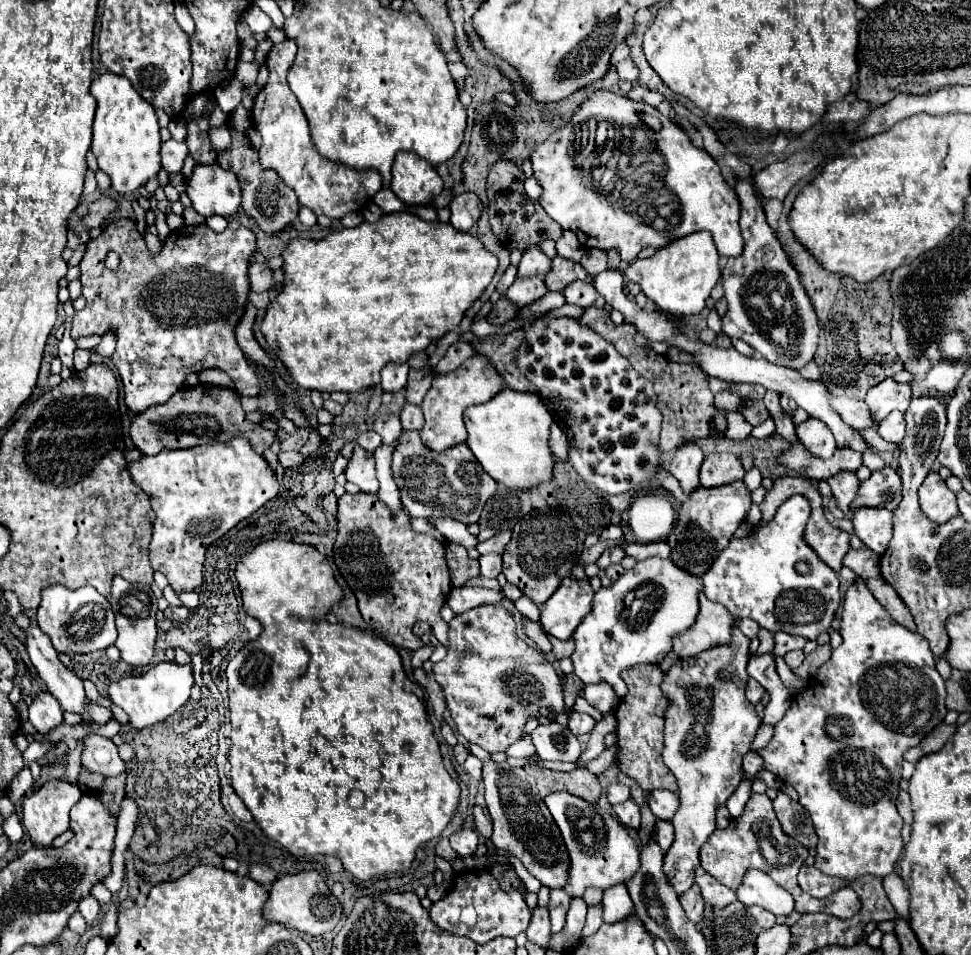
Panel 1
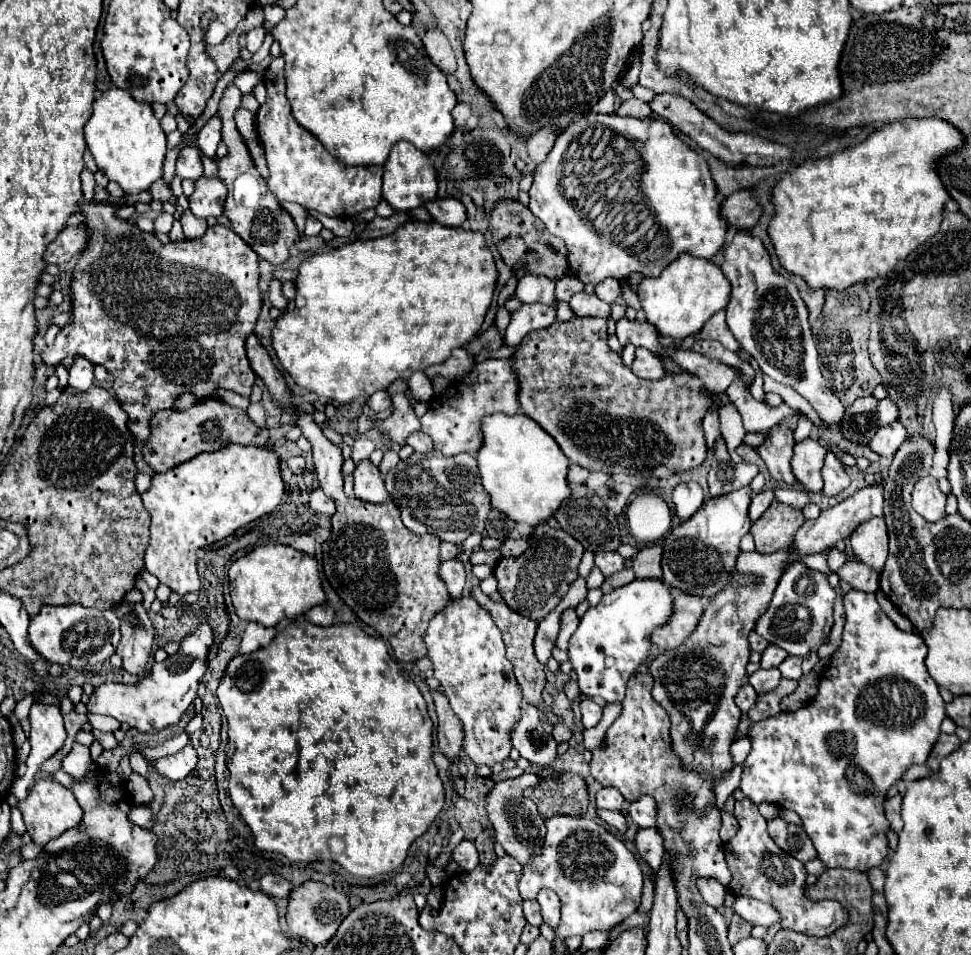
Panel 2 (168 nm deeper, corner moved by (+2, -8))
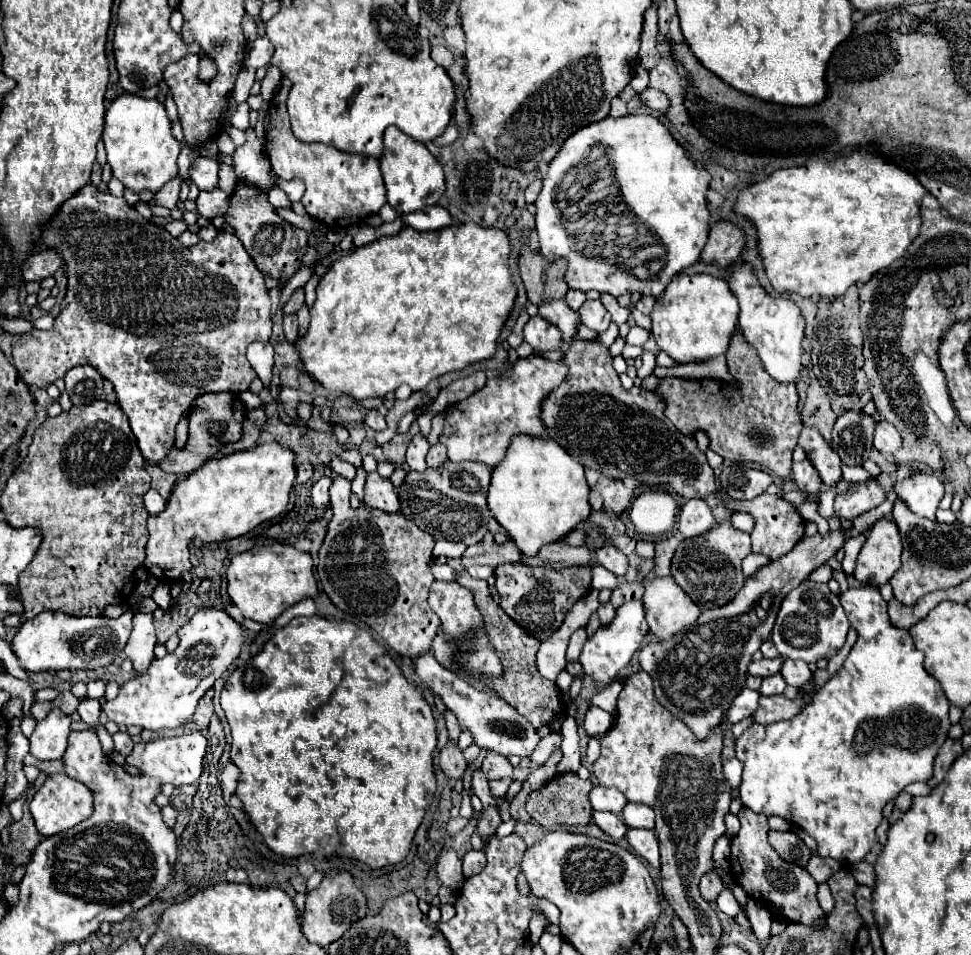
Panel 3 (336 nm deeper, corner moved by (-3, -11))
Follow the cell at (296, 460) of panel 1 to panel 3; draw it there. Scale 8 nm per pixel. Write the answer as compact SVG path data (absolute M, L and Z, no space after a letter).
M304 461L304 463L296 465L296 473L298 473L296 481L298 481L298 483L306 483L306 481L310 481L310 477L312 477L312 473L314 473L314 467L312 467L310 461Z

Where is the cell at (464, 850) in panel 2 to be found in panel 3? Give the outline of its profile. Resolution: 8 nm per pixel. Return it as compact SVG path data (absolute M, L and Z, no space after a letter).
M468 851L464 857L462 857L462 865L464 865L464 877L472 877L476 873L480 873L486 865L486 857L484 857L484 851Z

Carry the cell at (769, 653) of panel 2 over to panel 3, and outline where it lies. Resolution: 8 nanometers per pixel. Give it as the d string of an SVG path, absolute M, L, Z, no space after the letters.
M776 657L776 659L760 659L760 661L752 661L748 665L748 673L750 675L758 675L758 677L768 677L768 675L774 675L778 673L782 667L782 657Z

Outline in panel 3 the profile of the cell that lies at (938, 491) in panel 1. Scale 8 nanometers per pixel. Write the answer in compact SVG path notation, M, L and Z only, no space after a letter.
M912 475L904 481L896 481L894 489L910 511L936 521L936 511L944 497L944 483L936 475Z

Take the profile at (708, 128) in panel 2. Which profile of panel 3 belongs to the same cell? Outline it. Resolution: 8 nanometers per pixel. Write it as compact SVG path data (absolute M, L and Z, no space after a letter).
M648 87L642 95L640 95L642 103L654 111L660 111L660 113L666 113L670 109L670 99L666 97L666 93L658 91L658 89L652 89Z

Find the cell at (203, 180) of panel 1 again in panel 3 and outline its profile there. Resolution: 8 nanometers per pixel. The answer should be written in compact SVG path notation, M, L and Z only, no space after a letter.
M212 189L212 191L200 191L196 205L198 205L198 213L202 217L206 217L208 221L212 221L216 215L224 215L228 209L230 197L222 191L222 189Z

